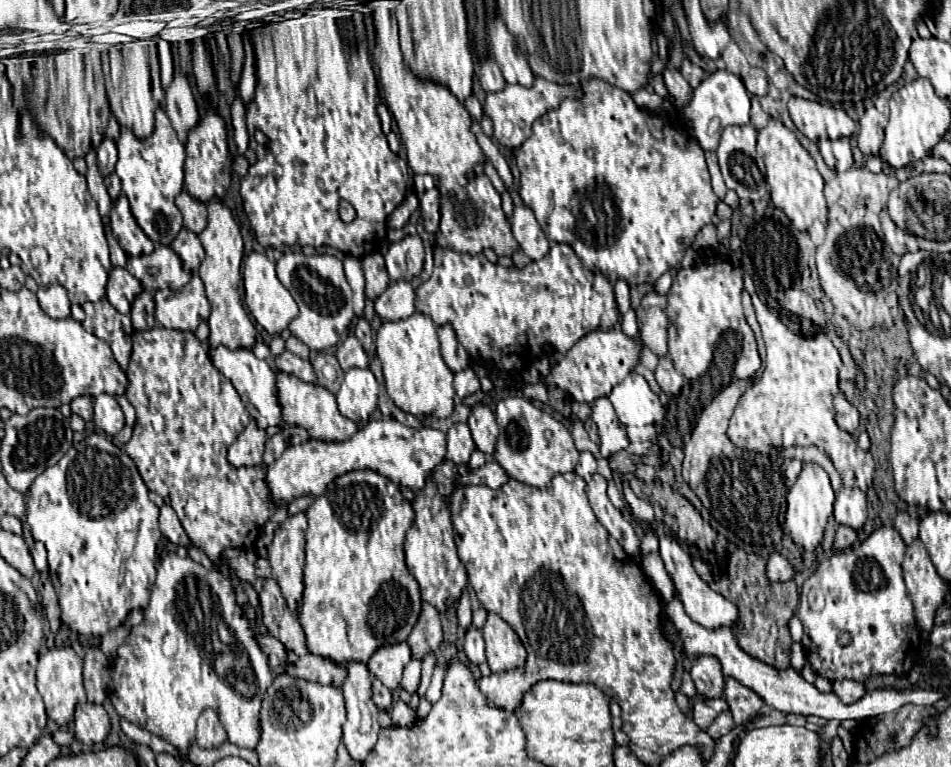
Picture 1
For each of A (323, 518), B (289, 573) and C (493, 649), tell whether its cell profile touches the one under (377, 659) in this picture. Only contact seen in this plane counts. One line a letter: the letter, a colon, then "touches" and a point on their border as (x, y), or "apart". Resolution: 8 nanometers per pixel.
A: touches (372, 654)
B: apart
C: apart

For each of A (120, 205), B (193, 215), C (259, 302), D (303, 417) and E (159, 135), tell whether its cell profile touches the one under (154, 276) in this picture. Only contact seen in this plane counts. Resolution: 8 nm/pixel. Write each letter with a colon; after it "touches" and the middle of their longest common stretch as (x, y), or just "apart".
A: touches (143, 254)
B: apart
C: apart
D: apart
E: touches (162, 245)

